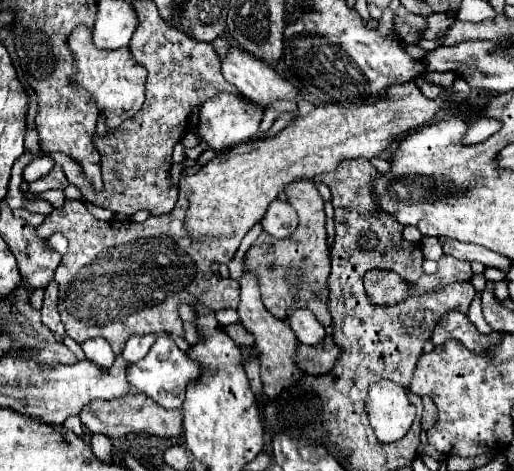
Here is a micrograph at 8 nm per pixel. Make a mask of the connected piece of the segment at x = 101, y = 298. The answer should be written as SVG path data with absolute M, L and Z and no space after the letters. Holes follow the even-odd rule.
M406 81L402 85L394 85L386 89L386 97L376 99L374 103L350 103L350 105L322 105L306 117L290 123L284 131L264 141L242 143L226 155L226 159L212 159L198 173L182 177L182 187L178 195L178 203L174 211L158 217L150 217L144 223L134 221L110 221L110 223L96 223L96 219L88 213L82 201L66 201L68 211L54 209L44 223L38 227L38 237L46 239L60 231L68 239L68 251L62 257L62 263L56 269L54 281L58 283L58 311L66 333L84 343L92 337L104 337L116 355L122 353L124 343L132 335L144 333L176 333L182 335L178 305L188 303L192 305L200 299L206 305L206 291L208 291L208 307L210 309L224 309L236 307L238 303L238 281L222 279L220 275L212 273L212 265L228 263L242 237L262 219L266 207L284 191L284 187L292 181L300 179L314 179L316 175L334 171L344 159L372 159L380 153L388 151L400 137L410 135L414 129L428 125L434 115L444 107L442 99L428 99L414 81ZM188 229L202 229L198 239L192 239Z

